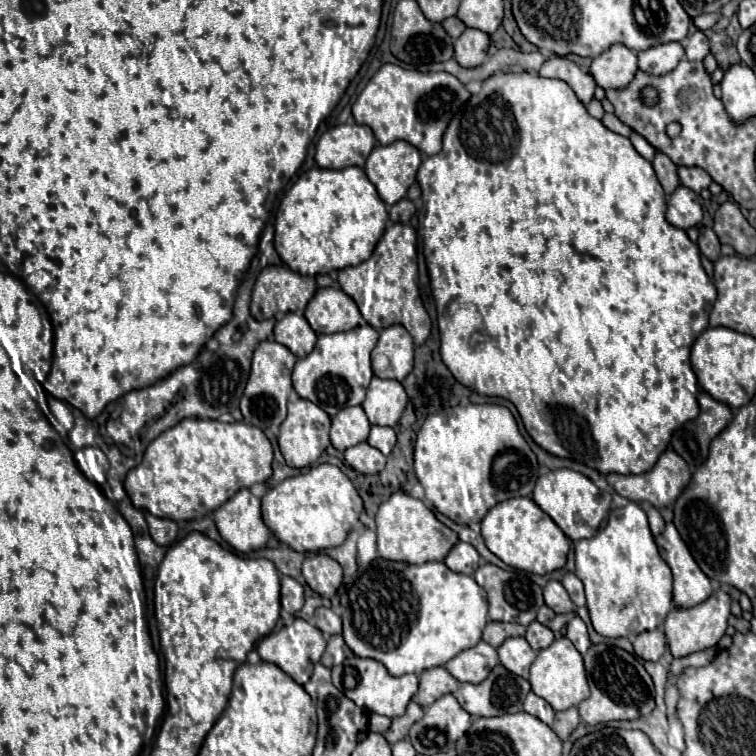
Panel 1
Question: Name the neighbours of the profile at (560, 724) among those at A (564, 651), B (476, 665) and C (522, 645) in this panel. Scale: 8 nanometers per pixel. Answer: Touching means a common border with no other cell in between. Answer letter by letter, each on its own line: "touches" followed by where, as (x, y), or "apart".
A: touches (565, 709)
B: apart
C: apart

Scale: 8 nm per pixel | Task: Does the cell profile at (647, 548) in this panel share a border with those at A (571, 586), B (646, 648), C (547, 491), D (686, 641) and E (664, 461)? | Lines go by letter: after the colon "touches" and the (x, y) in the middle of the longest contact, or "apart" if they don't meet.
A: touches (583, 586)
B: touches (645, 631)
C: touches (587, 537)
D: touches (666, 615)
E: touches (636, 501)

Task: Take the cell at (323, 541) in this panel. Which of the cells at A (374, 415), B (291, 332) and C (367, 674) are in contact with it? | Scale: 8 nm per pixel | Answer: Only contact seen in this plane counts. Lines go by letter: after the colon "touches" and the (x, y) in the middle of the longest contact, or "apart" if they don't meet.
A: apart
B: apart
C: apart

